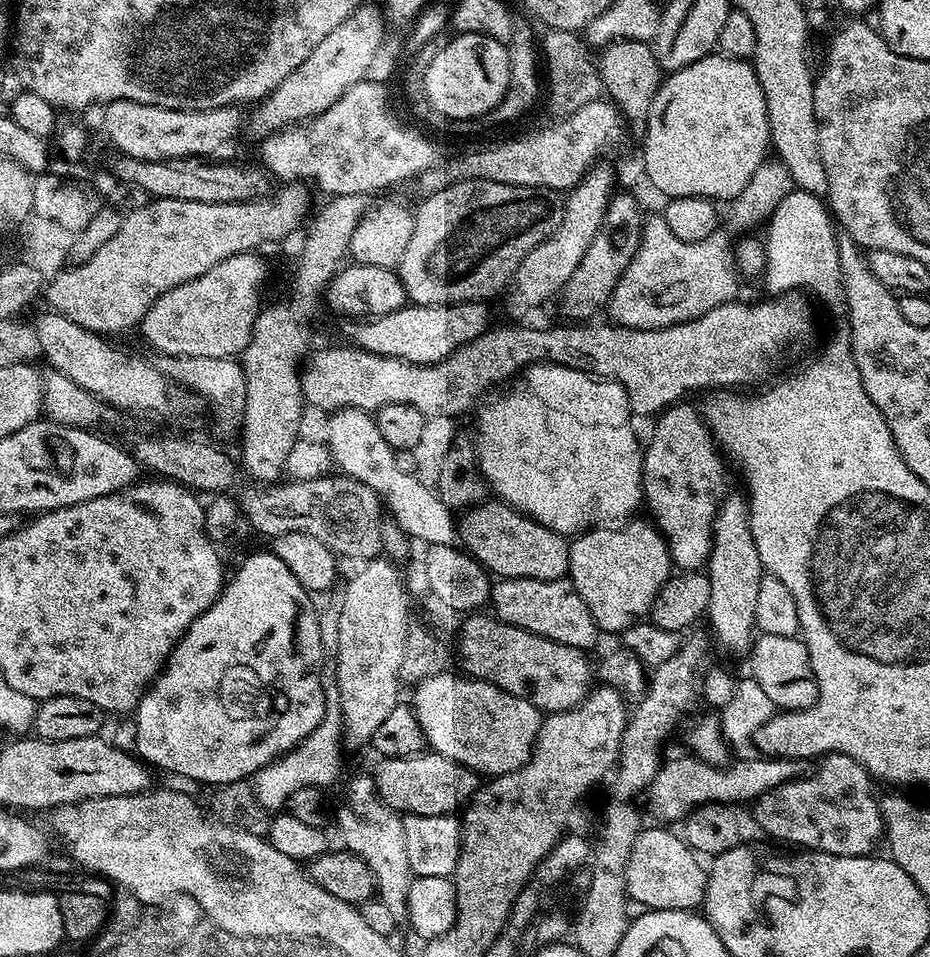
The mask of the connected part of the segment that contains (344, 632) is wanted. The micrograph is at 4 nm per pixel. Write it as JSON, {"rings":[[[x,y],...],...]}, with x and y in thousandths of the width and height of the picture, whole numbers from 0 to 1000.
{"rings":[[[405,583],[388,588],[374,606],[370,624],[366,627],[366,641],[361,644],[361,723],[366,726],[363,739],[368,753],[368,773],[378,782],[387,782],[399,774],[402,763],[415,754],[419,742],[431,730],[432,716],[428,708],[432,692],[432,678],[437,675],[439,645],[439,614],[427,590],[416,583]]]}

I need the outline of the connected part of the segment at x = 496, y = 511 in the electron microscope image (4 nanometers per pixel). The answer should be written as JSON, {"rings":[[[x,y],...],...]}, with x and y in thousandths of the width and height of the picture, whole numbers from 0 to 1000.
{"rings":[[[537,521],[527,522],[502,532],[496,543],[494,540],[492,564],[498,576],[533,604],[608,605],[611,602],[612,565]]]}

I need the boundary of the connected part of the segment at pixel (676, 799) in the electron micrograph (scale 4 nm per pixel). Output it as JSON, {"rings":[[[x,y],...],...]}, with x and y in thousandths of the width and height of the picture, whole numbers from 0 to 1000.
{"rings":[[[734,788],[728,794],[715,793],[711,797],[708,809],[696,821],[697,844],[706,853],[706,858],[734,858],[744,845],[756,840],[789,840],[803,841],[816,836],[819,830],[831,828],[851,815],[858,815],[866,810],[867,798],[862,794],[840,794],[838,792],[810,792],[808,794],[788,793],[775,800],[761,798],[749,790]]]}

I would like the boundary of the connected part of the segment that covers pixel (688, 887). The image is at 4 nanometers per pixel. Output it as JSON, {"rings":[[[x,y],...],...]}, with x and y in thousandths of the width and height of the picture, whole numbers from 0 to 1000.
{"rings":[[[694,864],[682,880],[677,901],[673,901],[673,930],[676,940],[690,943],[699,951],[739,953],[756,946],[761,913],[754,896],[741,886],[730,873],[717,869],[717,864]]]}

